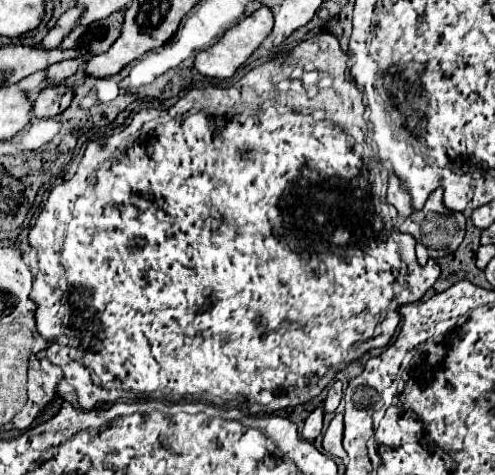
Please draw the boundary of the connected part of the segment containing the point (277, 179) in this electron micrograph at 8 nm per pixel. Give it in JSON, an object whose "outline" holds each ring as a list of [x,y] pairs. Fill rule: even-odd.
{"outline":[[[331,33],[315,35],[309,59],[303,59],[303,65],[299,65],[299,61],[301,59],[295,55],[275,57],[247,71],[231,87],[195,87],[169,109],[141,109],[121,133],[91,141],[79,163],[79,173],[51,189],[39,219],[29,229],[29,245],[37,251],[37,275],[33,279],[31,299],[37,305],[37,331],[49,341],[49,347],[39,351],[37,357],[47,359],[63,369],[67,383],[75,387],[79,407],[93,409],[103,403],[137,401],[159,393],[167,401],[179,401],[187,395],[211,395],[205,397],[209,403],[225,409],[235,407],[253,415],[273,413],[283,407],[307,403],[335,379],[337,371],[351,365],[365,351],[385,347],[399,323],[397,309],[401,305],[419,301],[437,281],[441,273],[437,261],[429,259],[427,265],[421,267],[415,257],[415,239],[411,235],[397,233],[395,207],[385,201],[381,163],[377,159],[363,157],[363,142],[369,125],[364,117],[363,93],[349,79],[349,57],[341,51],[337,37]],[[311,71],[315,71],[319,77],[327,77],[327,81],[323,81],[325,89],[321,89],[323,85],[319,81],[315,85],[307,85],[303,81],[303,75]],[[121,169],[127,171],[125,177],[119,173]],[[179,353],[195,353],[195,369],[179,369],[175,359],[171,359],[179,357]]]}

